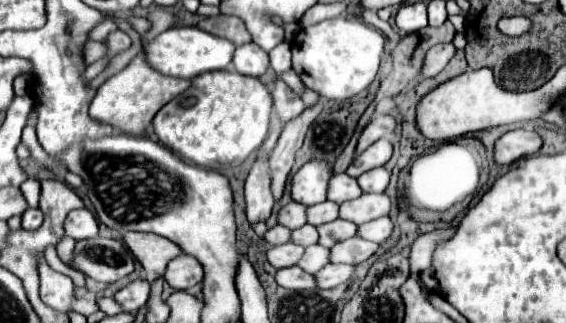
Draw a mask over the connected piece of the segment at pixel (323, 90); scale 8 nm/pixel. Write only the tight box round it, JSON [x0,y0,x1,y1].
[293,16,383,100]

